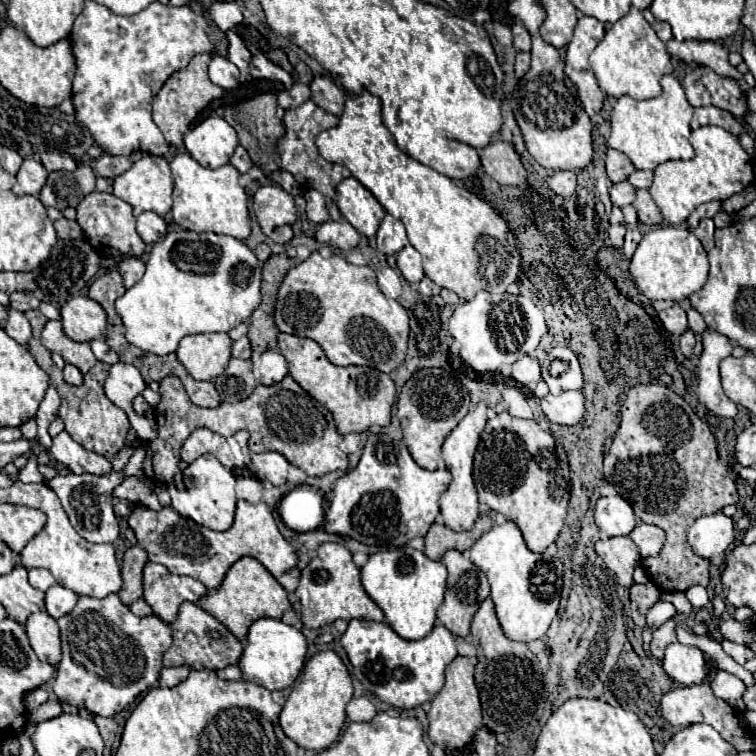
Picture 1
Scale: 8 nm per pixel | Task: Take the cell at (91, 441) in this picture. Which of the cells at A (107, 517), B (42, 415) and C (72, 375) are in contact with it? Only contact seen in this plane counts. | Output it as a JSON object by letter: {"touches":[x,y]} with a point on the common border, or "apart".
{"A":{"touches":[123,446]},"B":{"touches":[58,396]},"C":{"touches":[70,383]}}

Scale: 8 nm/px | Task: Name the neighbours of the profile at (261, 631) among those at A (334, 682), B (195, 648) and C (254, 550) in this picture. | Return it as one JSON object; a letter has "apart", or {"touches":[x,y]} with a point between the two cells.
{"A":{"touches":[298,677]},"B":{"touches":[240,653]},"C":"apart"}

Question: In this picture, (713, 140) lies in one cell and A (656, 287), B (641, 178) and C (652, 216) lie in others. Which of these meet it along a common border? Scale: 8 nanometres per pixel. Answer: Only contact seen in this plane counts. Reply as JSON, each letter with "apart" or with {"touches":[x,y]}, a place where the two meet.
{"A":{"touches":[674,224]},"B":{"touches":[652,180]},"C":{"touches":[656,206]}}

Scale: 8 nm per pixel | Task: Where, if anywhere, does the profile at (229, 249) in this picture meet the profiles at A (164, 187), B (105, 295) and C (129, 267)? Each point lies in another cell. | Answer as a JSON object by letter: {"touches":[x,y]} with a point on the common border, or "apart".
{"A":"apart","B":{"touches":[116,309]},"C":{"touches":[142,275]}}

